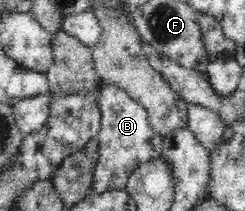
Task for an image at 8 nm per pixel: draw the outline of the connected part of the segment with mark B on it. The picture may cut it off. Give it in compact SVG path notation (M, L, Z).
M104 83L98 92L98 108L101 114L99 139L99 157L95 171L94 193L106 190L125 189L130 175L148 162L161 155L163 135L150 124L149 111L129 95L122 86Z

